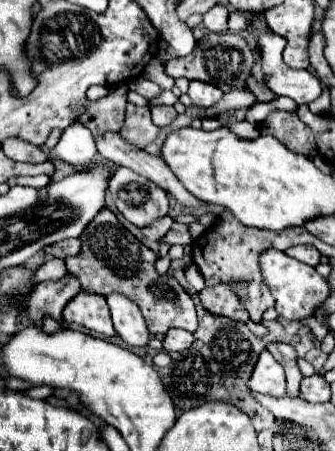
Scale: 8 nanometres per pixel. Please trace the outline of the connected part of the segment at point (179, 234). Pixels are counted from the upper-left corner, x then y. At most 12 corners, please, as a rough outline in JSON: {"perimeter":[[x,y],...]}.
{"perimeter":[[174,222],[160,242],[186,244],[192,242],[190,228]]}

